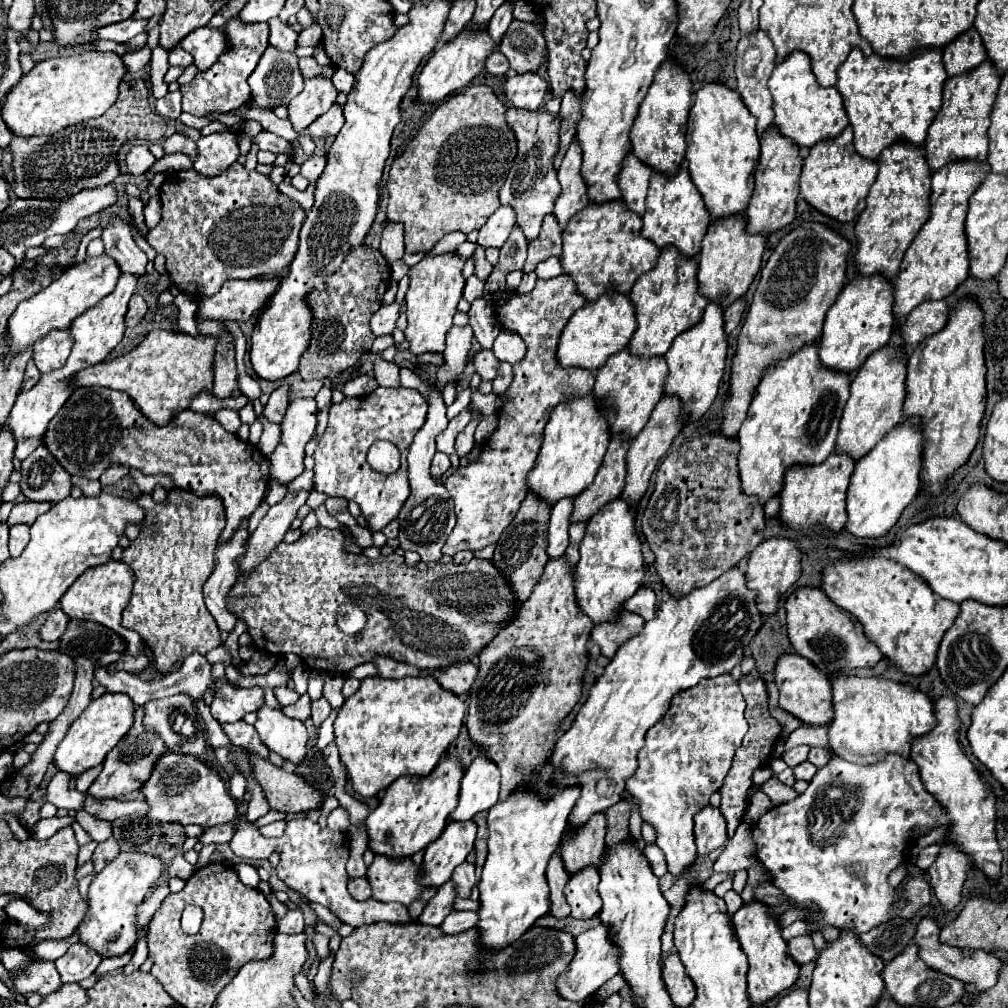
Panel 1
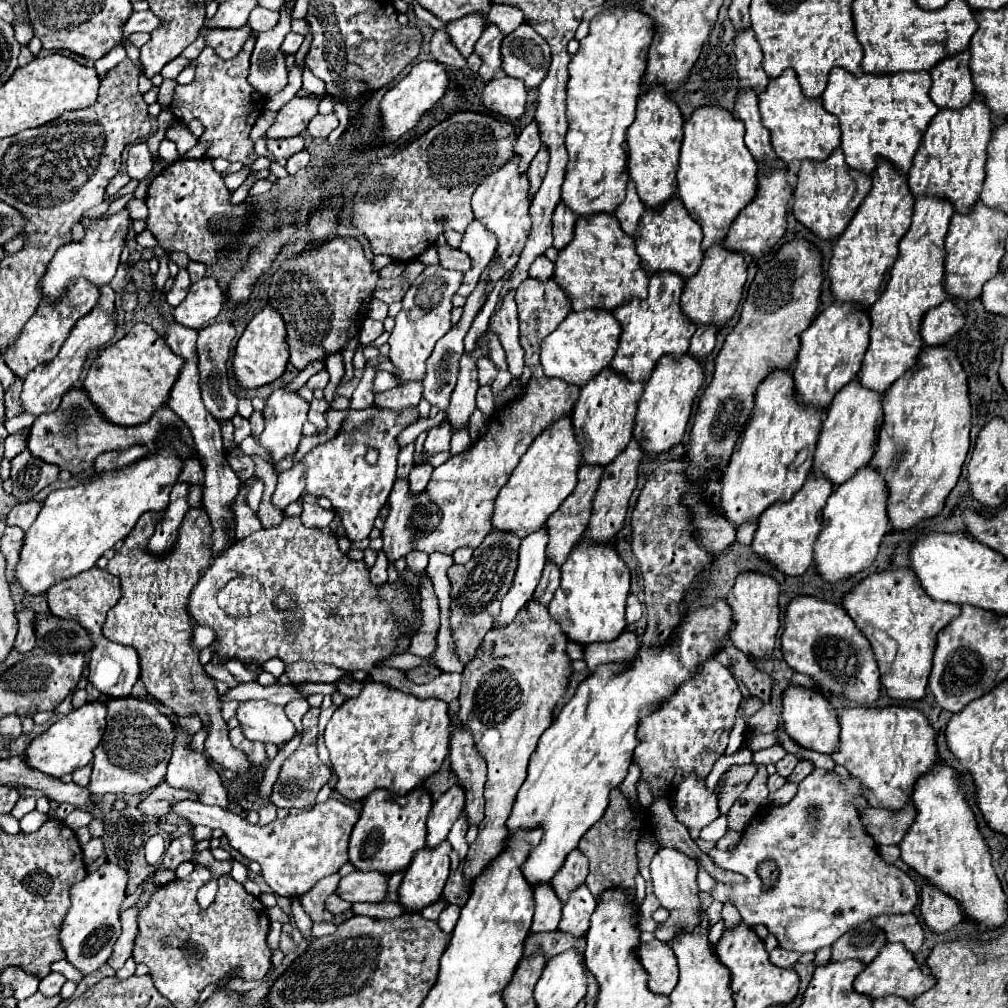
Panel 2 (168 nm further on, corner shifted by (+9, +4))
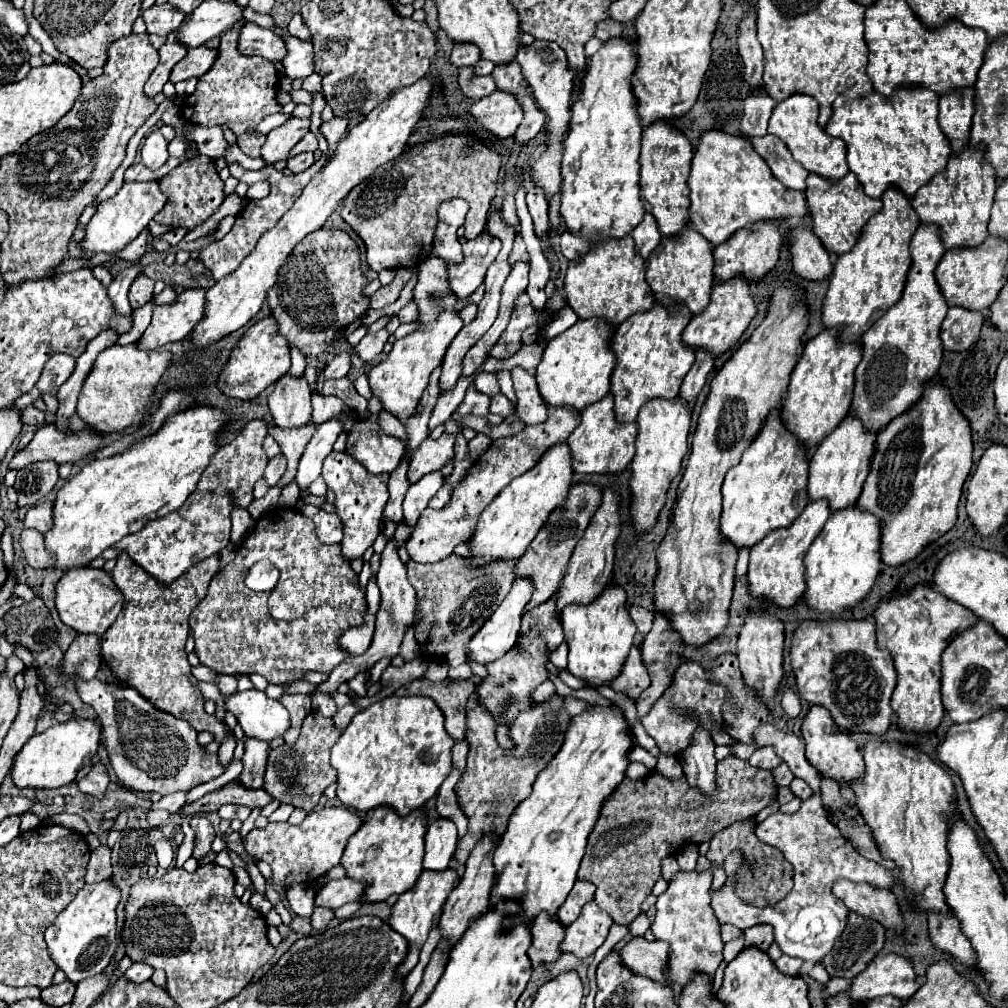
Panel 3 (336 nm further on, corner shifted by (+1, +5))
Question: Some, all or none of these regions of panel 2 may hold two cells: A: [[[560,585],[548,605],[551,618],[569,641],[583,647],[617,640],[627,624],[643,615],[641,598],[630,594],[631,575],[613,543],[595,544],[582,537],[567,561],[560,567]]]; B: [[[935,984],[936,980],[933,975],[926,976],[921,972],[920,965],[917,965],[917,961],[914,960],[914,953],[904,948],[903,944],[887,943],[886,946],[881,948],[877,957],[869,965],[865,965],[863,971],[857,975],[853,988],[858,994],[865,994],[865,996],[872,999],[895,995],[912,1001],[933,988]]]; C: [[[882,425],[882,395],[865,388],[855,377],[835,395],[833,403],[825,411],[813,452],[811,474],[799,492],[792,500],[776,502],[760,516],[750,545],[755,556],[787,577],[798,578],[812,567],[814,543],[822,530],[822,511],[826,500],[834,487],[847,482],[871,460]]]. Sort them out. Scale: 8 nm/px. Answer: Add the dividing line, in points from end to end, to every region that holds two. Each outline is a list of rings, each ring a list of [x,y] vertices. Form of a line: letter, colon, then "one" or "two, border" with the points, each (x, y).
A: two, border (630, 595), (625, 600), (624, 608), (624, 618), (627, 623)
B: one
C: two, border (810, 474), (816, 477), (825, 477), (834, 486)

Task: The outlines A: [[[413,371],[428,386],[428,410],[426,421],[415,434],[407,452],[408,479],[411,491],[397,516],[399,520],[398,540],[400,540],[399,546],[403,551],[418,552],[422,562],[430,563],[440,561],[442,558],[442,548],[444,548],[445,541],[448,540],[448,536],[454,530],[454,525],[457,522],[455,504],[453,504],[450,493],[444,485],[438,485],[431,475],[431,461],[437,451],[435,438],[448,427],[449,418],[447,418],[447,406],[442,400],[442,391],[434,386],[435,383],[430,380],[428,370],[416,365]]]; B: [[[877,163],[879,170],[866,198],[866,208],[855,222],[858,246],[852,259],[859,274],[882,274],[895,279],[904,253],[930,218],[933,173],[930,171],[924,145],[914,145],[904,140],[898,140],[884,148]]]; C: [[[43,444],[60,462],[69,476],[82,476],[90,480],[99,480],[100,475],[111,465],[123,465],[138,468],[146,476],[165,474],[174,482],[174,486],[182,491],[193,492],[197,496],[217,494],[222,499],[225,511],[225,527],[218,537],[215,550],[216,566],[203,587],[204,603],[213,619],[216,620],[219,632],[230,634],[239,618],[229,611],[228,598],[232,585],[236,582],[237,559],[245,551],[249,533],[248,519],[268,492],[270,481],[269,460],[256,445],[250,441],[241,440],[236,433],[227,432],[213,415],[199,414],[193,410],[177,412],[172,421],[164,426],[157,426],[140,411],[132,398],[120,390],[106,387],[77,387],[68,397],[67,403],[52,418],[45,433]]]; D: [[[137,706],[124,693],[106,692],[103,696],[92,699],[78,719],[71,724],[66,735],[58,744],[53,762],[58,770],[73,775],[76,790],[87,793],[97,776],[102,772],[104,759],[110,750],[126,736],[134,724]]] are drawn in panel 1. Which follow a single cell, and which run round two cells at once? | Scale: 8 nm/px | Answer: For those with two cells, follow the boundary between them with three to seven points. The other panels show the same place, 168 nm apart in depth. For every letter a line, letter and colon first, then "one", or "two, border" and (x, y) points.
A: one
B: one
C: two, border (246, 521), (227, 541), (218, 545)
D: two, border (102, 765), (95, 765), (74, 776)

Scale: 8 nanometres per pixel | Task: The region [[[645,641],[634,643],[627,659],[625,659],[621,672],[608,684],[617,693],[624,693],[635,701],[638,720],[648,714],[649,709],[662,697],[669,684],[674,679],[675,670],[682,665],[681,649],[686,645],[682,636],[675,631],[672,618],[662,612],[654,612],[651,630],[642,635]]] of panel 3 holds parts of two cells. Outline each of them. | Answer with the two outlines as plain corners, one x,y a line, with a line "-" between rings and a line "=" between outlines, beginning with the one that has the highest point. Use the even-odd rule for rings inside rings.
654,612
651,630
642,635
642,639
645,639
643,643
639,643
640,651
642,653
642,662
643,666
646,667
651,684
647,689
642,691
642,694
639,695
639,698
635,701
638,720
644,718
644,716
648,714
649,709
654,705
656,699
662,697
664,691
669,687
672,679
674,679
675,670
682,665
683,659
681,657
681,649
686,645
683,642
682,636
679,635
679,632
675,631
672,624
672,618
663,615
662,612
=
637,643
631,647
627,659
625,659
621,672
608,684
617,693
624,693
631,700
636,701
642,691
651,684
646,667
643,666
642,653

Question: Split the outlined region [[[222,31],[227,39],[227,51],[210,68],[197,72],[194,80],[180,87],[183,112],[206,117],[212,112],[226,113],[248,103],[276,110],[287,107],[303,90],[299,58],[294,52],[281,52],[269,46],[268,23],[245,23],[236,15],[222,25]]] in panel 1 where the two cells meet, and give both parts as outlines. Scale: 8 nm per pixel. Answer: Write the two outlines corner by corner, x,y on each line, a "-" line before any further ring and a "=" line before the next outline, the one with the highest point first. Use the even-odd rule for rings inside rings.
238,15
233,16
222,25
223,36
227,39
227,51
215,64
205,71
197,72
189,84
180,87
183,112
194,116
206,117
212,112
226,113
241,108
249,103
251,89
248,78
256,69
259,60
269,45
269,26
266,22
245,23
=
268,45
247,80
251,89
249,104
266,110
287,107
304,88
298,60
294,52
281,52

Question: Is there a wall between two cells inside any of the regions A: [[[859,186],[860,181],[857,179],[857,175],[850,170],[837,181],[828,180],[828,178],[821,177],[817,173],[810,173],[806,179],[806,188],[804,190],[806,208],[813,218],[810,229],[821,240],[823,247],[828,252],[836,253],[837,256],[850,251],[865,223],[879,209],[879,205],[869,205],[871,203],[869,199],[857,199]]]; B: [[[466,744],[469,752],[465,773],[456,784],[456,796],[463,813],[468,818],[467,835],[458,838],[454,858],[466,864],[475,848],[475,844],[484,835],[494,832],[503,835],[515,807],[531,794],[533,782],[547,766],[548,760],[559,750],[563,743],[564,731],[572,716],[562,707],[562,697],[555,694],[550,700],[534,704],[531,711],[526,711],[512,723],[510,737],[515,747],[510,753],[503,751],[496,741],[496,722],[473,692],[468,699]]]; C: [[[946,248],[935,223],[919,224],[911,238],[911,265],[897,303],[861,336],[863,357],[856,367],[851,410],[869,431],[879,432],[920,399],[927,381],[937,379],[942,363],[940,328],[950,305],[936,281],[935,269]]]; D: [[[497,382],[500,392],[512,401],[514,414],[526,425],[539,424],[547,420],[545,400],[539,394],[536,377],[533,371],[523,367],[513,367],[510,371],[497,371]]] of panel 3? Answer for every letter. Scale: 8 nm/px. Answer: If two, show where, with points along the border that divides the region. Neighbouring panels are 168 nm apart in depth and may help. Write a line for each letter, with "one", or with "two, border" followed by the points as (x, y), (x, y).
A: one
B: one
C: one
D: two, border (511, 372), (510, 375), (515, 393), (514, 406)

